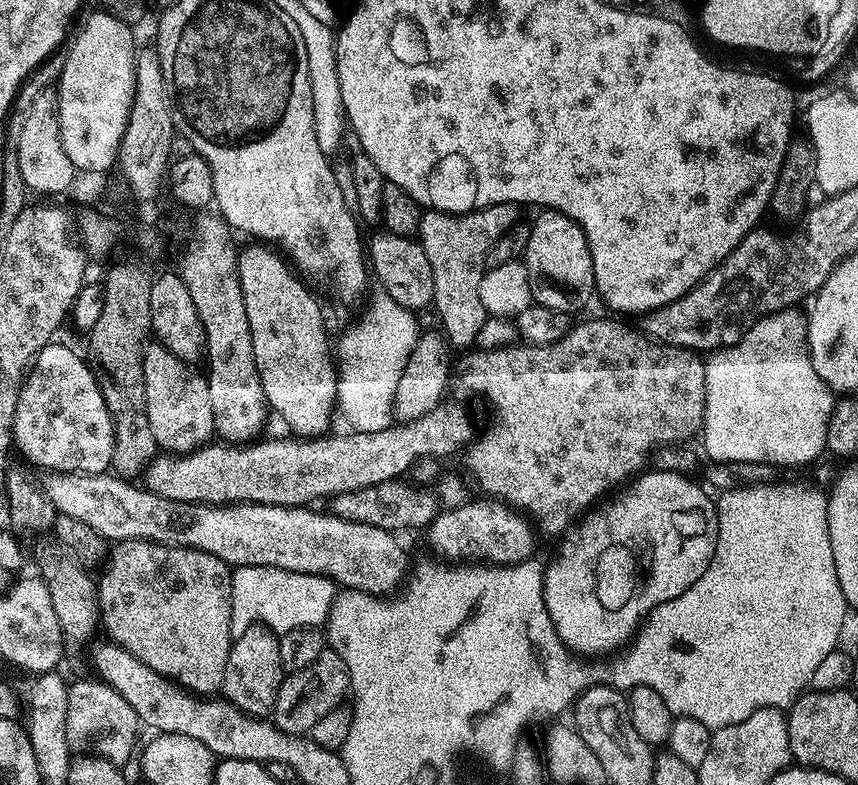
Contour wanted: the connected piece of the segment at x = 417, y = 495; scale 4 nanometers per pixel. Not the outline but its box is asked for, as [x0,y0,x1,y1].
[329,479,442,532]

